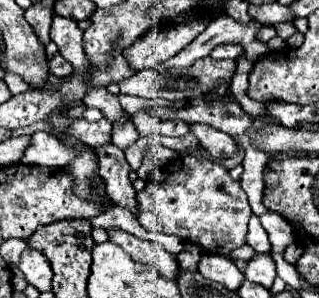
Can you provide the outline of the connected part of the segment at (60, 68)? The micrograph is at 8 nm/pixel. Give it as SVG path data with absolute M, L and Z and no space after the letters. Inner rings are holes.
M55 53L55 55L49 59L49 71L51 71L53 75L57 75L57 77L69 77L69 75L71 75L69 63L67 63L59 53Z

